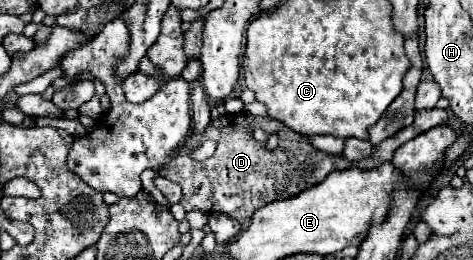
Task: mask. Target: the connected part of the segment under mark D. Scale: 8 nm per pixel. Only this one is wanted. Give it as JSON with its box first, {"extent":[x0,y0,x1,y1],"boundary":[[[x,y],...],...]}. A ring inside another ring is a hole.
{"extent":[159,108,447,220],"boundary":[[[433,108],[433,110],[423,110],[423,112],[415,112],[415,122],[403,130],[399,130],[395,136],[387,138],[385,142],[381,142],[379,146],[375,146],[373,154],[365,160],[357,160],[357,162],[349,162],[343,156],[331,156],[317,150],[297,132],[293,132],[291,128],[283,126],[281,122],[273,120],[273,118],[261,118],[261,116],[243,116],[239,114],[225,114],[217,120],[211,120],[211,124],[205,130],[205,138],[213,138],[217,142],[217,150],[212,157],[203,162],[193,160],[191,158],[191,150],[195,140],[187,140],[177,154],[171,158],[171,164],[165,164],[163,170],[159,170],[159,176],[177,182],[179,186],[183,186],[183,198],[181,204],[183,208],[189,210],[201,210],[201,212],[223,212],[235,220],[245,220],[249,218],[257,208],[267,206],[269,202],[281,200],[281,198],[291,198],[295,194],[299,194],[305,188],[311,188],[315,184],[319,184],[327,174],[335,172],[335,170],[347,170],[347,168],[377,168],[383,162],[389,162],[393,158],[393,152],[413,140],[415,136],[435,128],[435,126],[443,126],[447,124],[447,112]],[[249,124],[253,124],[253,128],[249,128]],[[257,126],[263,126],[267,132],[277,130],[281,136],[279,146],[269,152],[265,148],[265,144],[259,144],[253,138],[253,130]],[[215,170],[221,170],[219,176],[215,176]]]}

